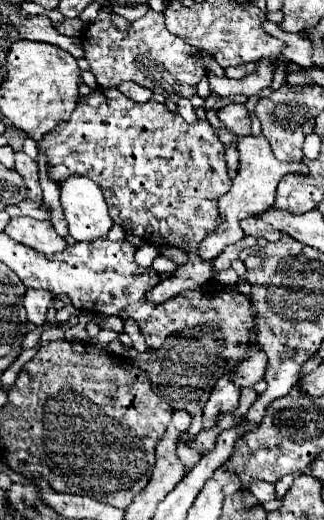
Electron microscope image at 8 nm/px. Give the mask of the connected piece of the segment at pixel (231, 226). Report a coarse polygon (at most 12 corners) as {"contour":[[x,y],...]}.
{"contour":[[239,137],[239,171],[219,199],[221,225],[203,261],[245,237],[241,221],[273,207],[275,187],[303,163],[275,159],[267,139]]}

